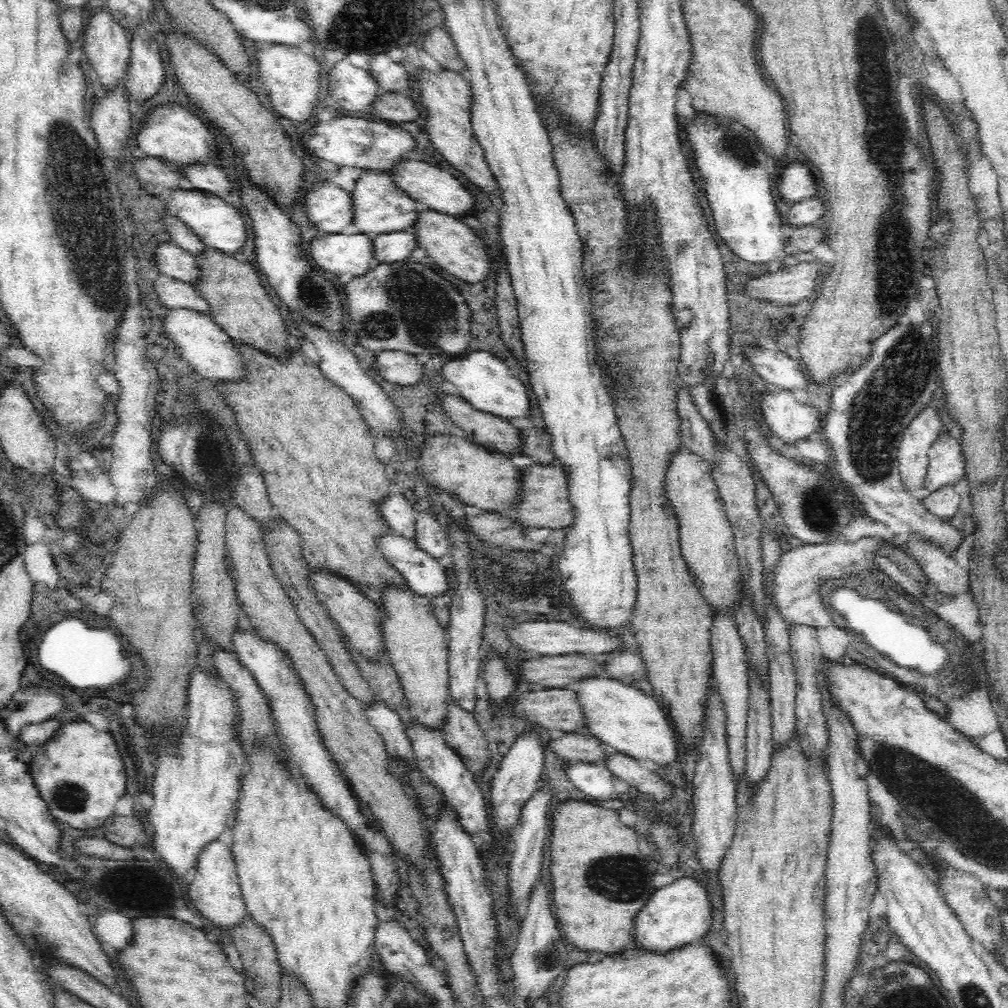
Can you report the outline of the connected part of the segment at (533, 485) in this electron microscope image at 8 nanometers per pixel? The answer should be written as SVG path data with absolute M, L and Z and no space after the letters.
M538 463L526 466L518 474L518 489L520 500L514 510L516 516L511 518L524 530L527 528L560 530L567 529L573 524L574 510L566 492L566 473L562 466L541 465Z

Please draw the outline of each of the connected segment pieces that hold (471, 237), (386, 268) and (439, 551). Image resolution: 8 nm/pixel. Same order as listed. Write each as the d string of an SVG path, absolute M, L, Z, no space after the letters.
M436 211L418 212L412 233L416 235L416 245L426 250L427 258L438 264L448 274L464 282L482 282L492 268L492 258L488 246L457 217Z
M402 260L396 264L374 264L373 266L376 268L372 268L364 276L352 278L346 286L340 284L343 307L346 308L346 314L350 316L350 322L358 336L358 343L364 348L380 352L374 362L376 368L380 370L380 374L392 384L412 386L422 378L422 365L416 362L414 356L410 356L406 352L420 354L420 358L424 358L424 360L430 360L434 354L440 354L442 350L438 348L438 340L442 338L442 334L452 334L458 326L468 324L470 308L466 306L464 298L460 296L460 292L456 290L454 284L440 278L436 272L432 272L430 268L426 268L422 264Z
M418 507L417 509L417 522L413 540L418 549L426 552L434 559L440 560L442 556L450 554L449 536L434 514L422 512Z

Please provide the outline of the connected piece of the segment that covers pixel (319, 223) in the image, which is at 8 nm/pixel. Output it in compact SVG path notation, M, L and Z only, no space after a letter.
M329 176L321 186L304 192L307 219L316 228L316 236L338 234L352 224L352 197L350 192L338 188Z

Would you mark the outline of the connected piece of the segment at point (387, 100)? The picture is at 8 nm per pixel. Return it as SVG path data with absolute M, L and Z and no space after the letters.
M405 92L378 94L372 102L370 113L393 123L410 122L418 118L418 108Z

